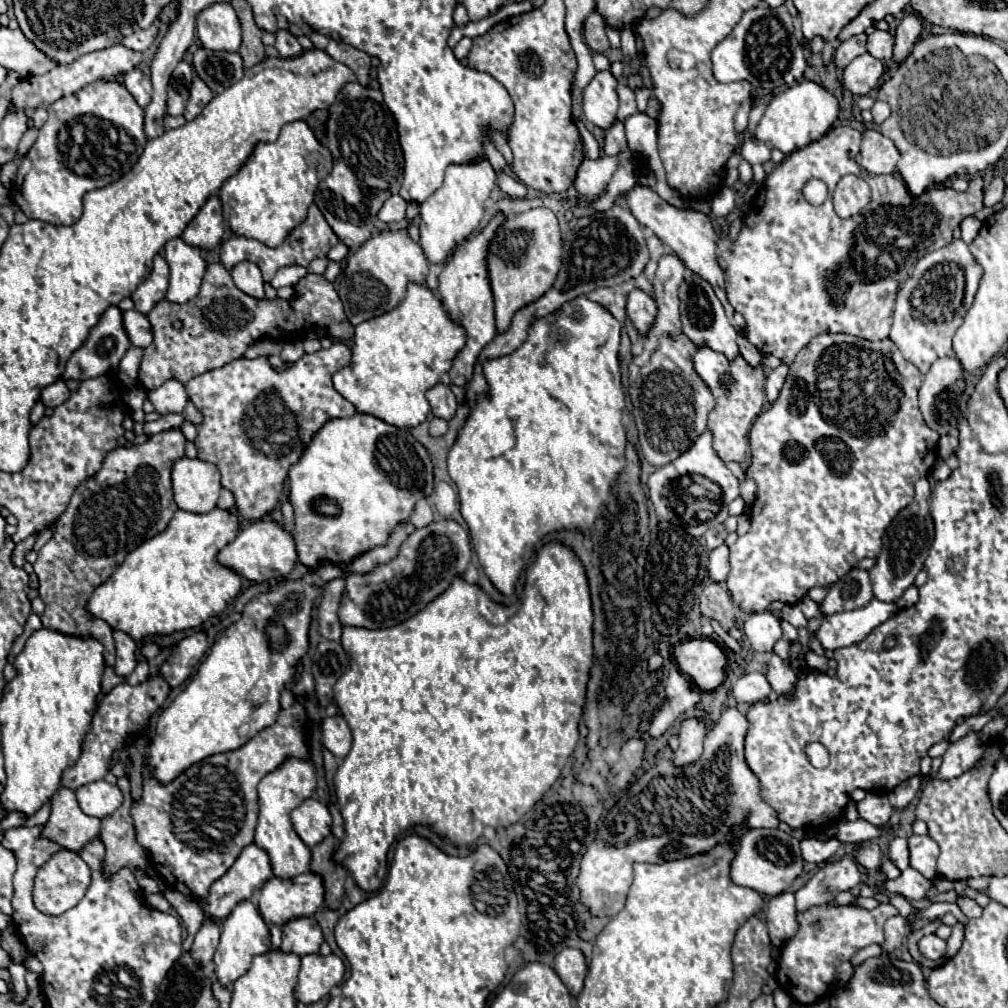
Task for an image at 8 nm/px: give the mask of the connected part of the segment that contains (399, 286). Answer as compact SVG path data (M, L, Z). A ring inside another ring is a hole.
M387 231L371 237L355 255L349 257L347 269L339 279L337 293L343 301L345 315L351 325L359 325L367 319L379 317L393 311L405 297L407 283L425 285L429 263L423 255L423 249L409 239L407 231Z

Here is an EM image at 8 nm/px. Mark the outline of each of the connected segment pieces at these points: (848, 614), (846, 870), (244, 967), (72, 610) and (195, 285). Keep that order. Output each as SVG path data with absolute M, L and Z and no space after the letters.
M873 597L865 607L835 613L833 623L829 619L823 619L823 625L819 627L815 637L821 641L825 649L835 651L839 647L863 641L875 627L885 623L897 611L899 609L895 603L885 603Z
M845 855L839 861L825 863L797 893L797 911L805 911L813 905L823 905L835 899L837 893L857 887L861 871L855 857Z
M251 901L239 903L233 913L221 923L221 941L215 951L215 975L223 987L229 987L233 981L243 977L251 969L251 961L257 955L263 955L271 949L269 927L263 923L257 907Z
M163 431L163 433L151 435L151 439L141 445L117 447L109 451L103 461L103 469L77 487L67 511L57 519L53 537L43 545L43 549L39 551L39 559L33 565L39 577L39 597L45 601L45 611L41 615L43 627L63 635L97 639L105 647L103 657L107 659L107 665L115 663L113 633L103 621L91 619L85 611L85 605L91 593L113 575L113 571L125 561L125 557L135 547L139 547L143 541L167 529L173 513L179 509L177 503L173 501L171 469L177 459L185 457L185 443L187 439L183 437L181 431Z
M171 239L163 253L169 265L169 289L165 299L171 303L187 303L199 293L205 273L205 261L201 251L183 243L183 239Z

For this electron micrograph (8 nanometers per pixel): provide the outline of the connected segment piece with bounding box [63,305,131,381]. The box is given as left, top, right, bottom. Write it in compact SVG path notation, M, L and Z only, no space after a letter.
M111 305L107 307L107 311L101 315L99 323L91 329L87 341L71 355L71 359L67 361L67 367L65 367L65 373L63 373L63 379L77 379L77 381L83 381L83 379L89 379L89 377L99 377L107 371L113 371L121 357L125 355L125 351L131 347L131 341L125 333L125 327L123 327L123 317L121 317L121 309Z

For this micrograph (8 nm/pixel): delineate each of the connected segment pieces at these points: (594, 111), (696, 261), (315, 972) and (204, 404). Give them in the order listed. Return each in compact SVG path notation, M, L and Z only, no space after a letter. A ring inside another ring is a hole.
M601 71L595 75L595 79L587 85L587 91L583 93L585 119L601 127L603 131L609 131L617 119L619 99L615 87L615 77L609 71Z
M633 187L627 195L625 195L631 213L635 215L635 219L641 225L647 225L649 229L655 231L655 235L673 249L673 253L683 261L685 267L689 267L693 273L695 271L703 271L701 277L709 279L709 283L715 287L715 293L719 297L719 301L723 303L727 315L733 315L733 307L727 301L725 295L725 283L723 283L723 271L719 267L717 261L717 233L713 229L713 221L699 211L685 211L685 209L675 209L669 203L665 203L655 191L651 191L649 187ZM705 273L713 273L713 277L705 275ZM717 275L717 277L715 277Z
M305 955L301 959L299 983L295 987L295 997L301 1003L317 1003L327 997L345 975L345 965L337 955Z
M335 341L329 349L319 349L313 355L305 353L297 363L283 371L275 371L267 357L241 357L227 367L207 371L187 383L187 393L193 405L203 413L203 425L197 429L195 439L199 459L217 465L221 471L221 485L233 493L235 507L243 519L257 521L271 513L279 503L289 467L301 459L315 433L331 419L355 415L355 407L343 399L331 383L331 375L349 363L351 349L343 341Z

